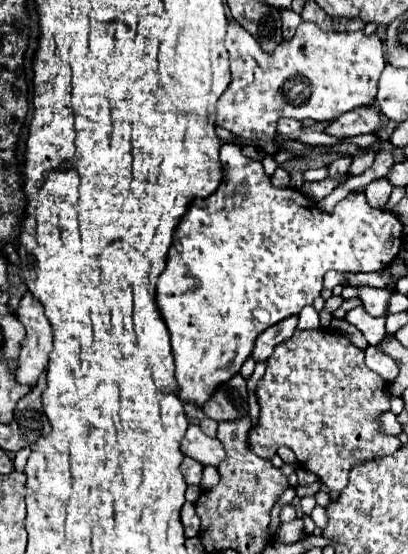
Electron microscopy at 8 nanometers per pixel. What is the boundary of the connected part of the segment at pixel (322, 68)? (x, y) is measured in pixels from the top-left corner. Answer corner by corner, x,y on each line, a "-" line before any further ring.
229,21
225,47
229,51
231,61
231,73
233,81
225,95
217,101
217,125
225,127
237,137
243,137
247,141
273,141
277,119
289,117
289,119
313,119
313,121
331,121
355,107
371,107
375,103
377,95
377,79
385,67
385,53
383,43
377,35
365,35
363,31
355,33
327,33
317,29
313,23
301,23
295,31
295,37
291,41
283,41
275,53
267,55
257,47
257,41
245,33
235,21

